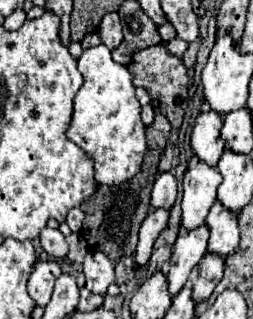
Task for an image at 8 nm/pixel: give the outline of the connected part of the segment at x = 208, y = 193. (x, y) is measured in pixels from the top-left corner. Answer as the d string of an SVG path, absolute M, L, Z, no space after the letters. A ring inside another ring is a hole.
M202 160L184 174L184 198L182 198L182 226L192 230L204 224L208 210L216 202L216 190L220 186L220 172Z

